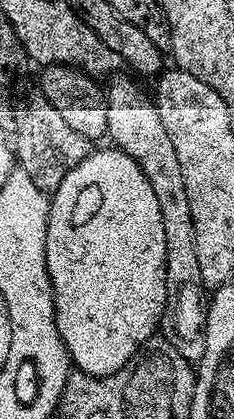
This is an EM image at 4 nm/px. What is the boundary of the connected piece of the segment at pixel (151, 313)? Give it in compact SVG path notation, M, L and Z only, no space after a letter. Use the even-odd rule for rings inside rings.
M107 147L103 152L91 151L89 156L85 156L79 164L73 165L63 175L60 186L52 194L46 227L46 269L54 291L54 321L59 335L73 348L74 356L78 357L82 369L92 376L110 376L123 368L138 353L139 348L159 331L162 311L165 309L165 238L159 203L156 202L148 178L141 172L141 166L118 148Z

